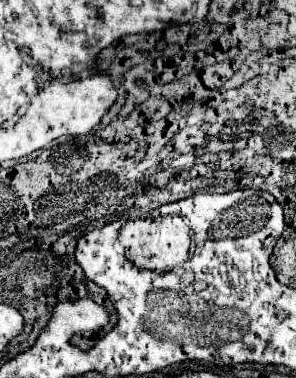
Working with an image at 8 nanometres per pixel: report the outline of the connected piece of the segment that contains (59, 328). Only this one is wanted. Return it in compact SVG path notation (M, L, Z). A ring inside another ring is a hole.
M75 300L75 302L61 302L55 306L53 316L47 324L49 334L57 336L59 340L65 340L75 332L95 332L103 328L109 320L109 314L103 306L95 304L93 300Z

